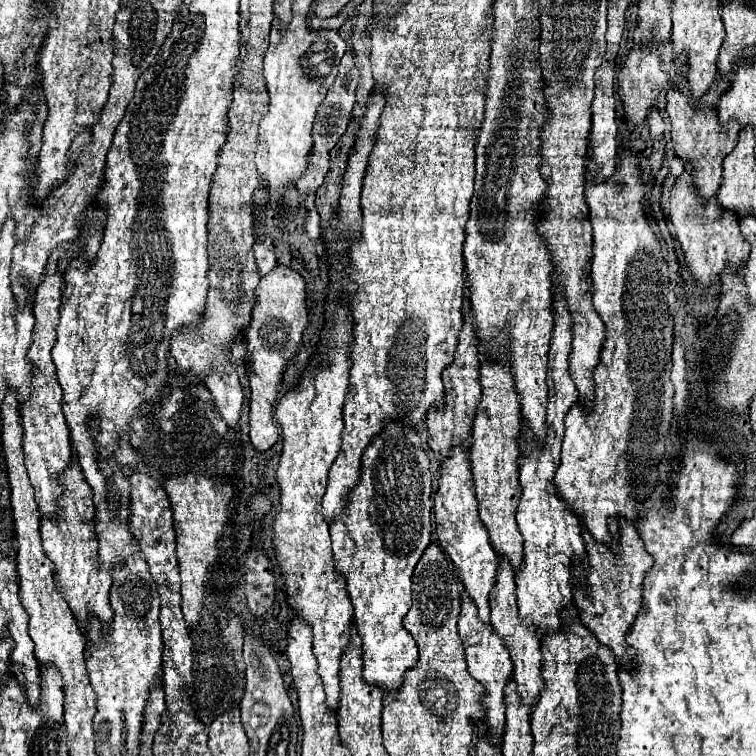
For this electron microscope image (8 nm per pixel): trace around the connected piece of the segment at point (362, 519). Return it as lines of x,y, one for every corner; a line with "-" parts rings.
389,423
385,427
385,433
377,437
377,441
373,441
365,455
363,455
363,469
361,469
361,479
357,483
357,489
353,489
351,493
351,499
347,501
347,511
331,525
331,539
333,539
333,557
335,557
335,573
339,579
343,579
347,583
347,593
349,593
349,599
353,603
353,611
355,611
355,629
363,641
363,679
369,683
369,685
377,685
379,689
395,695
401,687
403,687
403,675
413,669
417,663
419,663
419,653
417,653
417,643
415,639
409,635
409,631
401,625
403,617
407,615
407,611
411,609
411,603
413,603
413,597
411,597
411,577
413,577
413,569
417,565
417,561
421,559
423,551
427,549
427,545
431,543
429,535
431,535
431,473
429,473
429,455
425,453
425,441
423,441
423,435
425,435
425,427
419,427
413,429
409,425
403,425
403,423

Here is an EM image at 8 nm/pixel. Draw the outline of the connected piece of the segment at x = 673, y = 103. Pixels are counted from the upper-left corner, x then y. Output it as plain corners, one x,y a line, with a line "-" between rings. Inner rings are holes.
669,91
667,93
667,115
671,119
671,141
673,141
673,151
675,157
683,161
683,165
691,165
693,169
693,187
703,199
713,199
719,191
721,185
721,163
727,153
737,143
739,137
739,124
736,121
729,121
727,129
719,127
717,113
713,107
693,103
689,97
681,95
679,91
-
721,129
721,133
719,133

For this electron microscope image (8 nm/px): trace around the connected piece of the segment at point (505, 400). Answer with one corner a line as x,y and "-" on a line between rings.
481,365
479,383
483,387
483,395
473,421
473,443
469,455
479,503
479,519
489,531
495,553
509,559
513,571
519,573
523,565
523,537
515,521
521,501
519,449
515,449
515,441
511,441
511,437
519,433
519,405
515,405
515,389
507,389
507,369
503,369
503,365

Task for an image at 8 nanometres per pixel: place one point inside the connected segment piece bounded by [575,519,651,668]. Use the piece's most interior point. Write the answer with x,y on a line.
616,573

